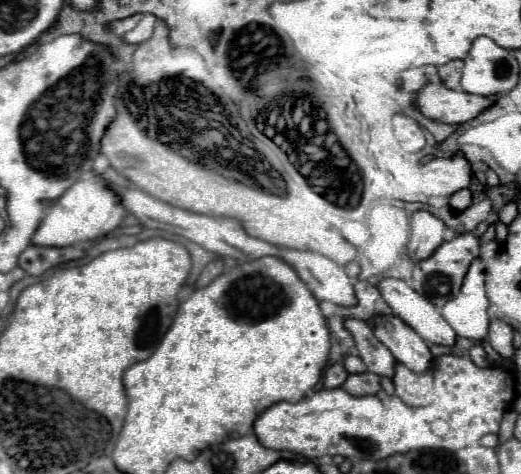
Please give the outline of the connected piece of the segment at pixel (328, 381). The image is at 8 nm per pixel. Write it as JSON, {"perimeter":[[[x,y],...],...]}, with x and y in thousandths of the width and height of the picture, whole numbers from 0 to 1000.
{"perimeter":[[[637,768],[633,776],[626,776],[626,789],[622,789],[622,814],[630,823],[637,819],[653,819],[668,797],[668,785],[660,781],[656,768]]]}

